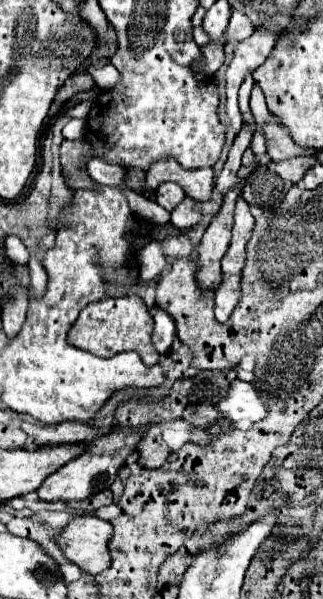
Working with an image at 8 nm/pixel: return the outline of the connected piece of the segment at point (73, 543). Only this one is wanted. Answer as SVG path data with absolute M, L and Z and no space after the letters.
M75 516L59 536L65 556L83 572L101 574L111 566L107 542L113 536L113 524L97 516Z

